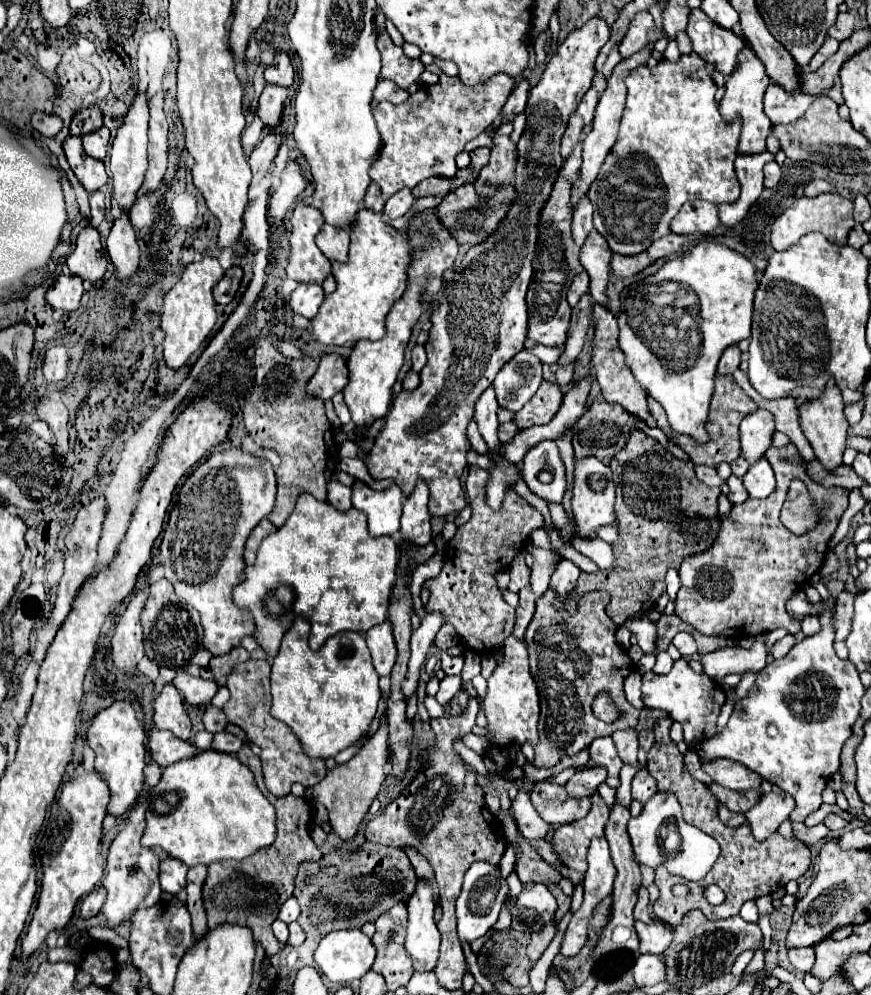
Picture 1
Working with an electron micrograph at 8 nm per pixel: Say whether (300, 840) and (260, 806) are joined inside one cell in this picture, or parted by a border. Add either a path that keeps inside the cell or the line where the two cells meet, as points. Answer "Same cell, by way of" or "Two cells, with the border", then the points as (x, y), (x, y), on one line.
Two cells, with the border (208, 866), (216, 861), (245, 859), (253, 855), (258, 849), (269, 847), (275, 841), (277, 831), (275, 809), (262, 791), (258, 789), (255, 781)

